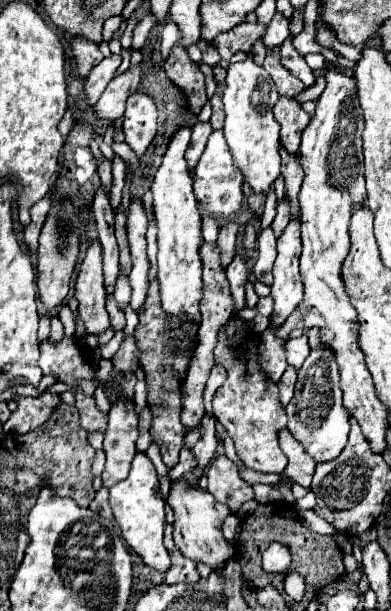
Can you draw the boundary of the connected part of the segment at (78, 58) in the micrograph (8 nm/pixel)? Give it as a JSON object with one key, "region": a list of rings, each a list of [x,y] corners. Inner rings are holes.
{"region":[[[76,37],[76,39],[70,39],[70,41],[72,41],[72,53],[74,53],[74,61],[78,65],[78,73],[80,73],[82,79],[86,79],[90,69],[96,67],[96,63],[100,63],[100,59],[104,59],[104,57],[102,57],[98,45],[94,45],[86,39]]]}

